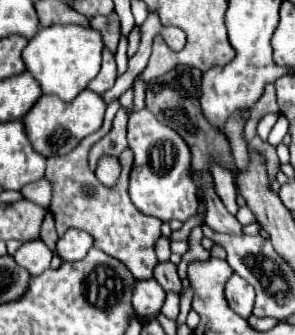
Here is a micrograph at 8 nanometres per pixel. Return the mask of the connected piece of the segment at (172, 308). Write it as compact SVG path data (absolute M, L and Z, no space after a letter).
M167 292L167 298L165 298L165 304L163 304L163 308L161 308L161 312L165 314L165 316L169 316L169 318L177 318L177 314L179 314L179 294L175 294L175 292Z

